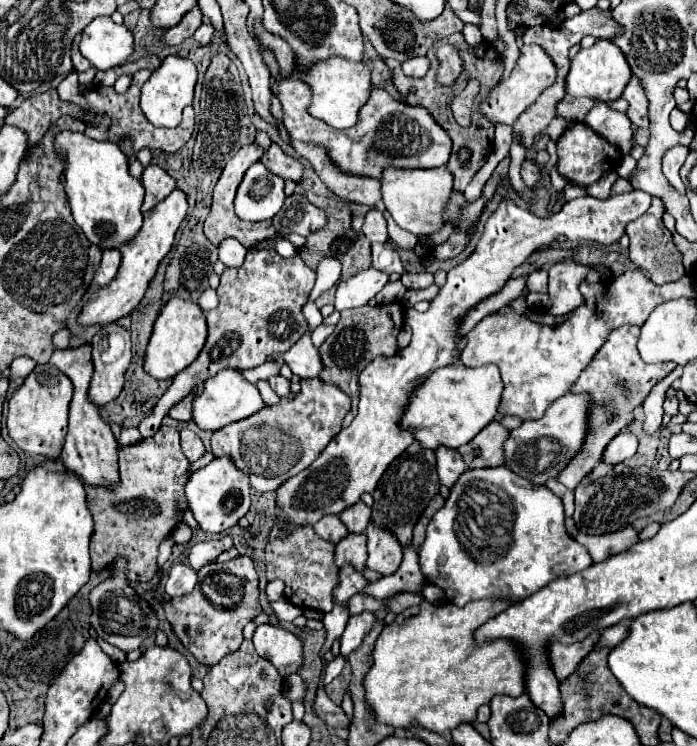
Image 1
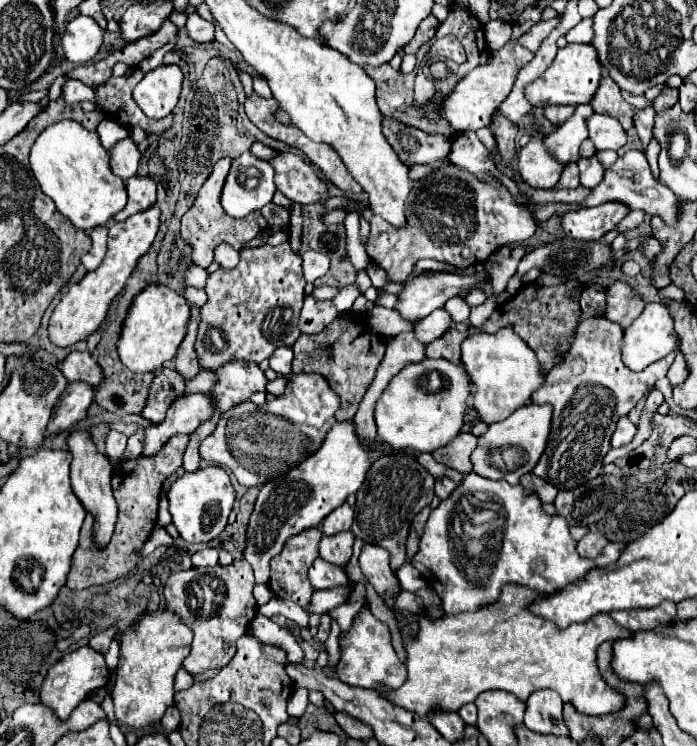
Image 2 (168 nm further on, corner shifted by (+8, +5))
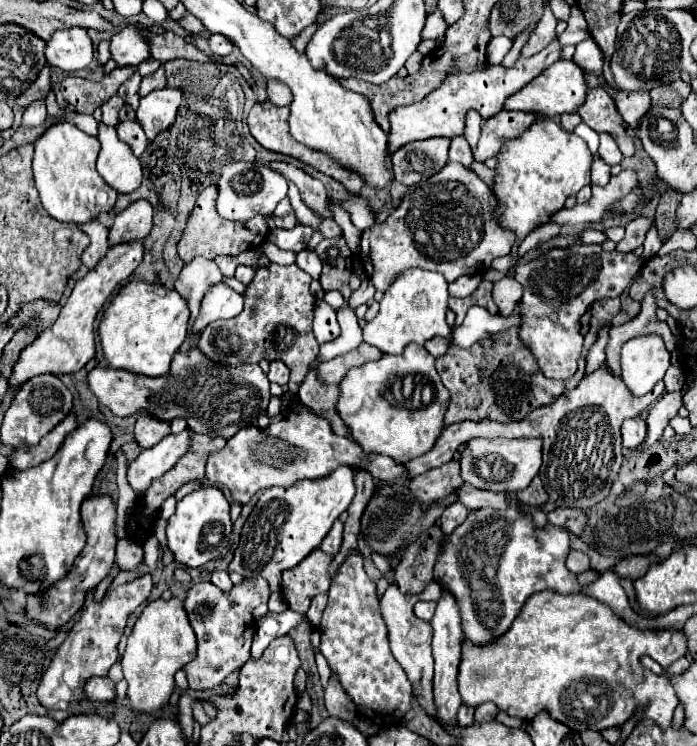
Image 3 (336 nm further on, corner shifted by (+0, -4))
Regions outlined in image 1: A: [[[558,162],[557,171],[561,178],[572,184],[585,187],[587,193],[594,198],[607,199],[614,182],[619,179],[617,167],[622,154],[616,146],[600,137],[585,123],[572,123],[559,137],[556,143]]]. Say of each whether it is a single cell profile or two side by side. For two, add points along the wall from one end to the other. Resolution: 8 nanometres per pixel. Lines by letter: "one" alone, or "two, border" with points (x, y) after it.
A: two, border (615, 171), (610, 170), (602, 174), (585, 187)

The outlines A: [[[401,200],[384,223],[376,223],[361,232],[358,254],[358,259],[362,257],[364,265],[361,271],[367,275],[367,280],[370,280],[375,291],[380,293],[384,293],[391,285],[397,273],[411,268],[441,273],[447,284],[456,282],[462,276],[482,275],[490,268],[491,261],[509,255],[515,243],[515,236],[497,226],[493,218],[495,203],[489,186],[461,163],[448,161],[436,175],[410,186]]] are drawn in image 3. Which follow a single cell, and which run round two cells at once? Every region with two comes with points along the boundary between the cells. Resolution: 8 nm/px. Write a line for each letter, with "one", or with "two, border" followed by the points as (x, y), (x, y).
A: one

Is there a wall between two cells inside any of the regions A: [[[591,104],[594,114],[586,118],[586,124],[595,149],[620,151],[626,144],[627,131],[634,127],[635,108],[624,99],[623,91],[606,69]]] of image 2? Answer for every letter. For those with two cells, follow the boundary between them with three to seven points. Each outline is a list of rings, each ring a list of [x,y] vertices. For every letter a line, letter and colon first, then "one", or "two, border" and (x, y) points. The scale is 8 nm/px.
A: two, border (594, 113), (611, 115), (626, 131)

